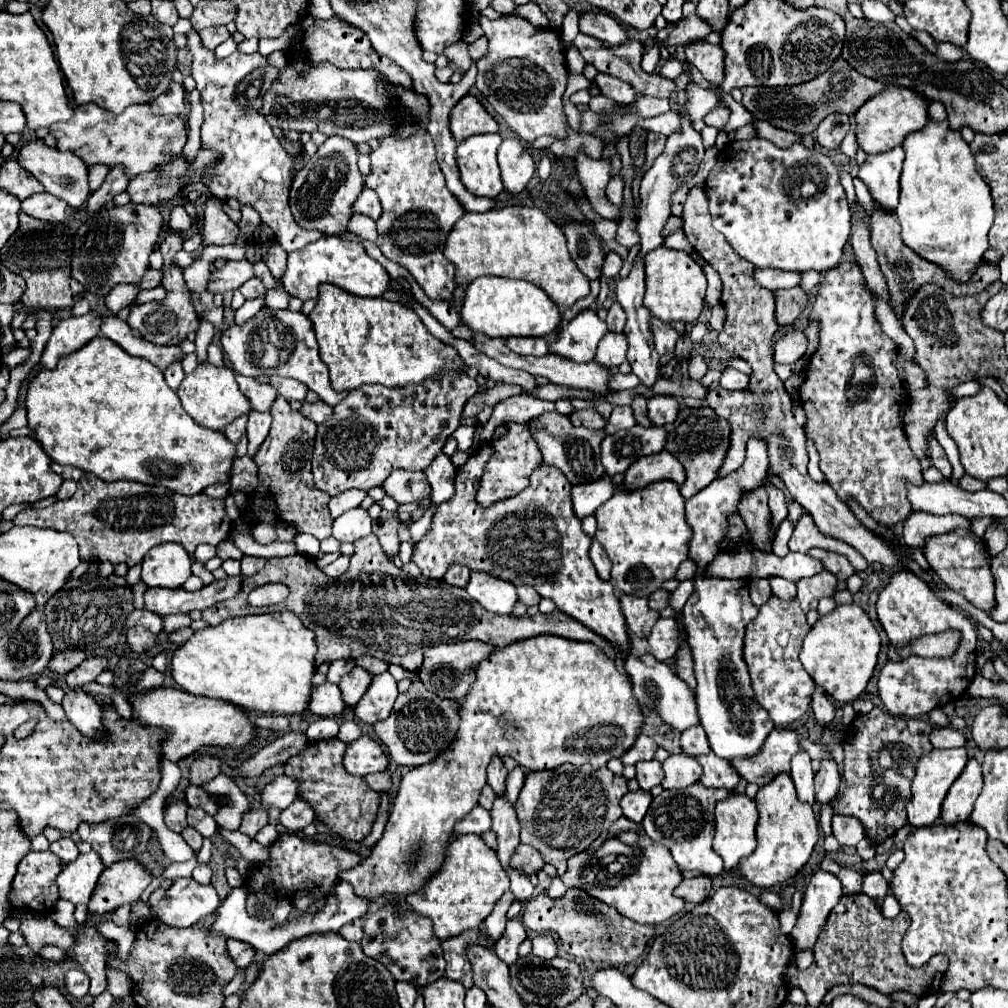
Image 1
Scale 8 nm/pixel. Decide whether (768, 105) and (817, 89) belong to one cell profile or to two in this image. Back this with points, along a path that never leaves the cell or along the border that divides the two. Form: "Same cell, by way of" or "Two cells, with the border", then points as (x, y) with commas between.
Same cell, by way of (794, 104)

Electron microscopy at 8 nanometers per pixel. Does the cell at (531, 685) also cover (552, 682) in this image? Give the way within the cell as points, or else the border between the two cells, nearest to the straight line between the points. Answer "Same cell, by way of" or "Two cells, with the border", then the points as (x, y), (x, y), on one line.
Same cell, by way of (541, 680)

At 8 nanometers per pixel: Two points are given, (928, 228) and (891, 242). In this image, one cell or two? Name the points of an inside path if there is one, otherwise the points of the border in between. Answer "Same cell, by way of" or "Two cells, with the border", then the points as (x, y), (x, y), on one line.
Two cells, with the border (895, 213), (897, 221), (901, 224), (902, 240), (908, 245), (908, 248), (914, 250), (918, 256), (925, 258), (928, 262), (933, 262), (939, 267)

